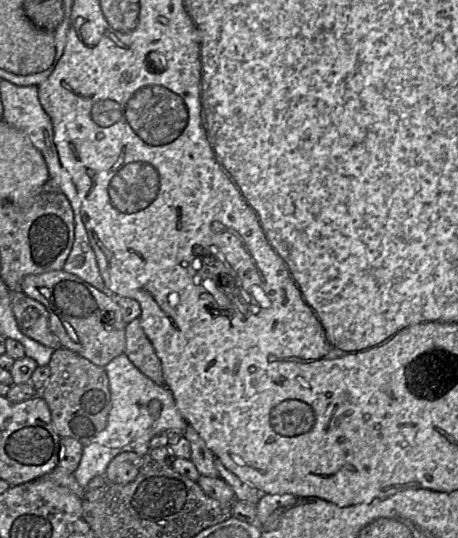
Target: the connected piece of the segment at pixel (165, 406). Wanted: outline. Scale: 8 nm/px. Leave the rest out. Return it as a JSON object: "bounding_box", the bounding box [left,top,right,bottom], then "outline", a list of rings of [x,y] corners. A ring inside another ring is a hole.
{"bounding_box":[73,353,188,490],"outline":[[[125,353],[114,358],[104,367],[109,380],[111,410],[106,428],[89,445],[84,446],[78,468],[73,473],[79,485],[85,490],[90,480],[104,475],[112,459],[122,452],[135,452],[146,456],[150,451],[150,440],[158,433],[167,431],[173,436],[183,436],[188,427],[180,414],[173,393],[167,386],[160,386],[144,375]],[[159,400],[161,414],[153,417],[149,412],[149,402]]]}

